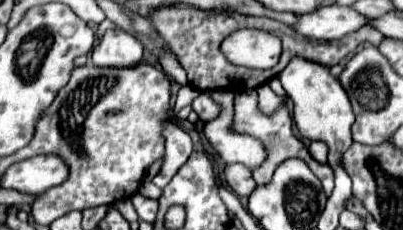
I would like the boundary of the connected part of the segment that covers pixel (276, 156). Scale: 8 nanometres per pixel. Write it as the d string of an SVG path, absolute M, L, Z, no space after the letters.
M241 91L241 93L237 93L235 95L235 121L233 121L233 129L237 129L237 131L241 131L241 133L247 133L247 135L253 135L255 139L261 139L263 143L265 143L265 147L269 147L269 159L261 165L261 167L257 167L257 171L253 171L253 179L259 183L259 185L267 185L269 181L271 181L271 177L273 177L273 173L275 173L275 169L277 169L277 165L279 163L283 163L285 159L291 159L291 157L299 157L299 159L303 159L307 165L309 165L309 169L321 179L321 183L323 183L323 191L325 191L325 195L331 195L331 191L333 191L333 169L331 169L331 165L321 165L321 163L317 163L311 155L309 155L309 151L307 151L307 147L303 145L303 141L299 141L297 137L295 137L295 133L293 133L293 121L289 121L289 111L287 111L287 107L281 107L275 115L263 115L261 111L259 111L259 107L257 107L257 91Z

